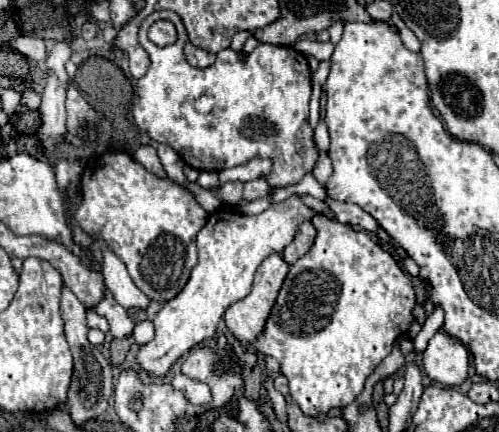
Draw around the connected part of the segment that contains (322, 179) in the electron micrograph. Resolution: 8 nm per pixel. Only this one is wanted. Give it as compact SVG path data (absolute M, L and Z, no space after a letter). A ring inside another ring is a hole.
M321 151L321 155L319 155L319 161L317 161L317 167L315 167L313 175L315 175L315 179L317 179L321 185L327 185L327 179L329 179L329 175L331 175L331 173L333 173L331 161L329 161L327 153L323 153L323 151Z

